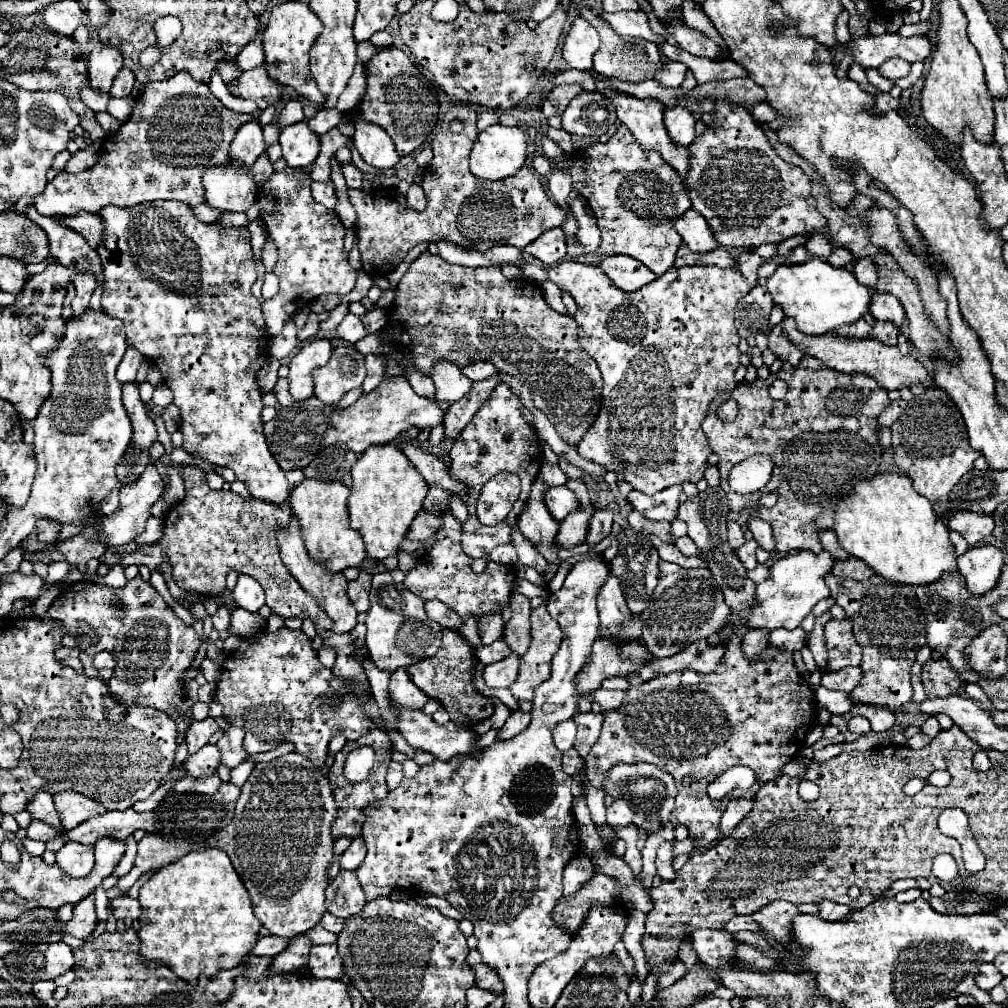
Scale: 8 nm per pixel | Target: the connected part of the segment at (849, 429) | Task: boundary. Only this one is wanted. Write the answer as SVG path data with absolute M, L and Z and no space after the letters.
M791 368L791 370L779 370L775 378L781 378L787 382L787 396L783 400L773 400L769 396L767 380L753 380L753 382L741 382L731 392L731 398L739 404L739 416L735 422L721 422L715 418L715 410L709 410L703 422L703 432L711 444L711 450L719 456L719 472L721 472L721 488L729 490L729 470L747 458L749 454L769 454L775 460L773 476L767 482L765 488L759 492L747 494L747 506L759 504L761 494L777 492L779 500L775 506L765 508L759 506L757 514L767 520L773 528L775 538L775 550L777 552L799 552L799 550L811 550L821 552L819 532L833 526L833 506L841 500L841 496L857 484L857 480L865 480L877 474L877 466L881 460L881 444L879 444L879 426L877 418L889 406L887 390L879 388L873 392L861 392L853 390L851 386L879 386L875 380L861 376L861 374L843 374L831 368Z

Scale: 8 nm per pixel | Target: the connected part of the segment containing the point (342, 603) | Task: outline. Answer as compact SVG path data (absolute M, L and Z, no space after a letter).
M291 518L289 528L277 530L277 534L281 534L281 558L285 562L285 566L289 568L289 572L293 574L293 578L301 584L301 588L311 594L317 604L325 610L325 614L333 620L333 632L351 632L357 624L357 610L355 606L349 602L347 596L347 580L343 578L343 574L325 574L325 570L321 570L317 566L317 562L309 562L309 558L305 556L305 546L301 542L301 532L297 530L297 520Z

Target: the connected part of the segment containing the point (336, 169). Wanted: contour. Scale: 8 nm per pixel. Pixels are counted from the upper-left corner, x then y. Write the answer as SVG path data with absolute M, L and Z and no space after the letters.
M335 158L331 160L331 180L333 180L335 188L337 188L337 198L339 198L335 210L337 210L343 226L345 228L353 228L355 226L355 218L357 218L355 216L355 208L349 202L348 187L345 186L345 178L341 178L341 166L339 166L339 162Z

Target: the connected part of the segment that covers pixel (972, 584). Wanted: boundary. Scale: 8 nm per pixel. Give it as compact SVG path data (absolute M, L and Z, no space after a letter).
M973 546L957 558L957 570L965 576L971 594L985 594L997 586L1003 566L1003 552L997 546Z

